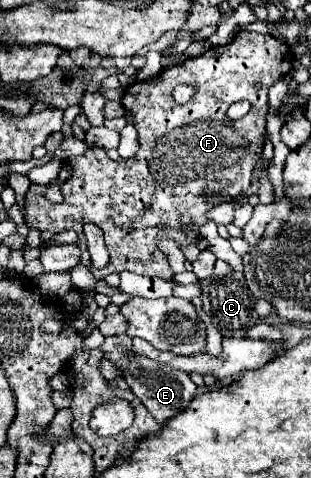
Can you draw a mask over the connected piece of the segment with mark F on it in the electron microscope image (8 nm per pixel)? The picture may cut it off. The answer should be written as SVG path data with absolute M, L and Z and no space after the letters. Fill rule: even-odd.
M239 32L233 42L209 48L205 54L187 58L183 64L175 64L163 70L159 76L147 82L131 84L123 94L123 106L127 112L135 112L137 116L137 134L139 134L139 152L127 160L111 160L107 150L89 148L87 154L69 158L65 164L71 170L69 180L61 186L63 204L53 204L45 198L47 186L33 184L25 196L23 218L31 230L47 230L55 234L57 230L67 230L67 226L83 226L85 222L95 222L103 234L109 250L109 266L99 272L99 276L107 276L111 272L135 272L143 276L159 276L163 280L171 280L171 266L167 256L157 248L155 240L173 240L177 244L195 244L199 236L199 228L207 224L207 212L217 204L229 202L233 198L243 196L251 186L251 170L261 158L261 150L265 144L265 116L269 110L267 90L279 82L291 70L293 54L289 46L269 34L257 32ZM189 84L196 88L196 93L187 104L177 104L173 100L173 86ZM255 84L261 84L261 90L255 92ZM249 100L251 110L239 118L227 118L227 108L233 102ZM189 214L193 224L183 226L179 216Z

